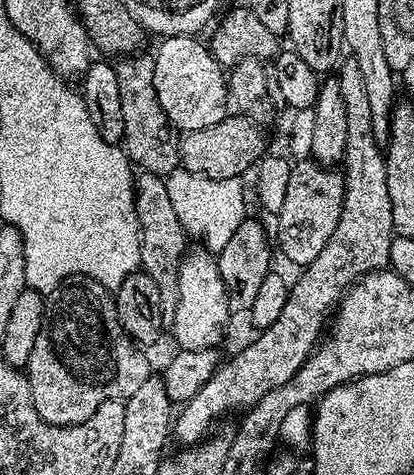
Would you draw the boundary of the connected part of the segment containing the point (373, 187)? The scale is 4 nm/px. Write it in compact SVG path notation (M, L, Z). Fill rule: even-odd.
M352 60L342 61L335 77L339 80L339 92L347 112L347 148L343 163L345 195L343 212L339 212L339 224L335 224L335 232L331 232L331 240L327 240L323 252L319 252L319 256L315 256L315 260L311 260L311 264L307 264L298 273L301 275L291 282L283 312L279 312L275 324L264 327L258 333L261 335L254 342L247 343L234 358L226 362L224 359L211 380L207 380L207 384L203 384L203 388L199 388L199 392L195 392L195 396L180 407L171 434L176 441L177 438L181 441L182 447L194 446L210 437L213 418L221 418L232 410L244 412L263 400L267 392L279 388L279 384L287 384L287 380L303 368L310 354L317 349L337 303L350 286L365 274L388 267L395 231L391 196L387 193L383 146L375 140L375 132L371 128L371 107L363 76L359 73L359 64Z

